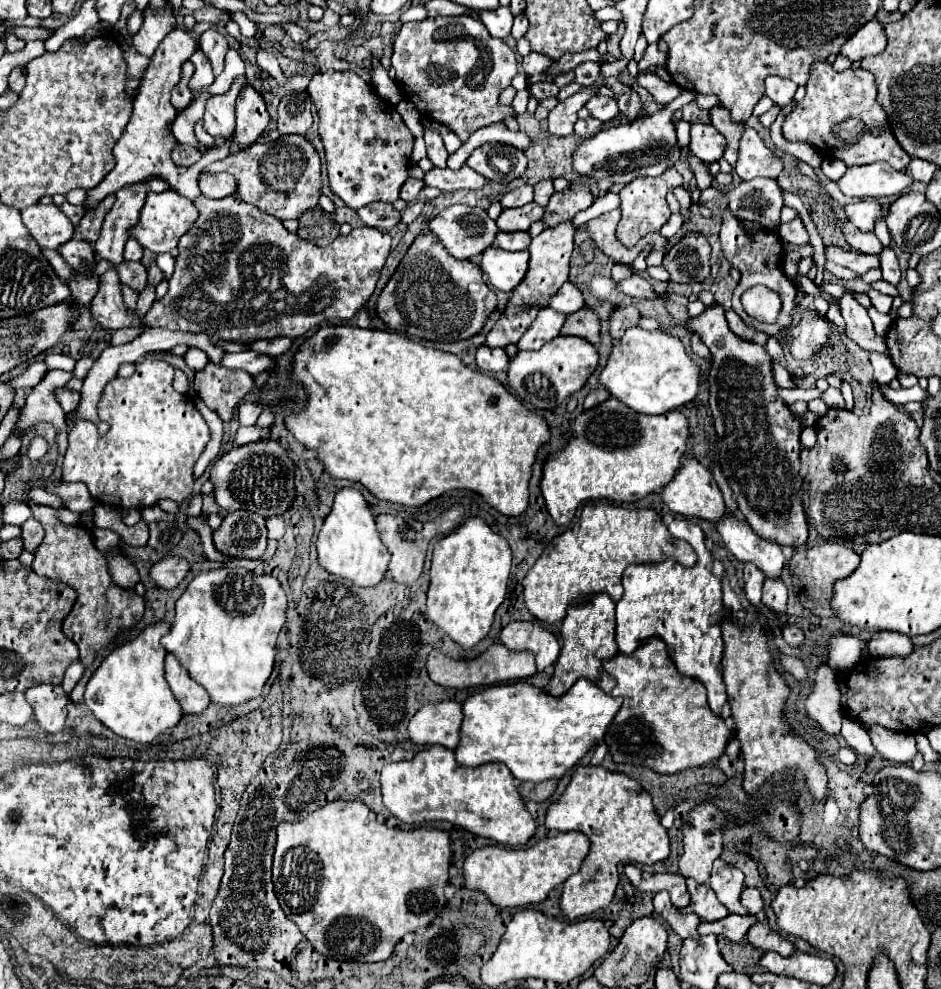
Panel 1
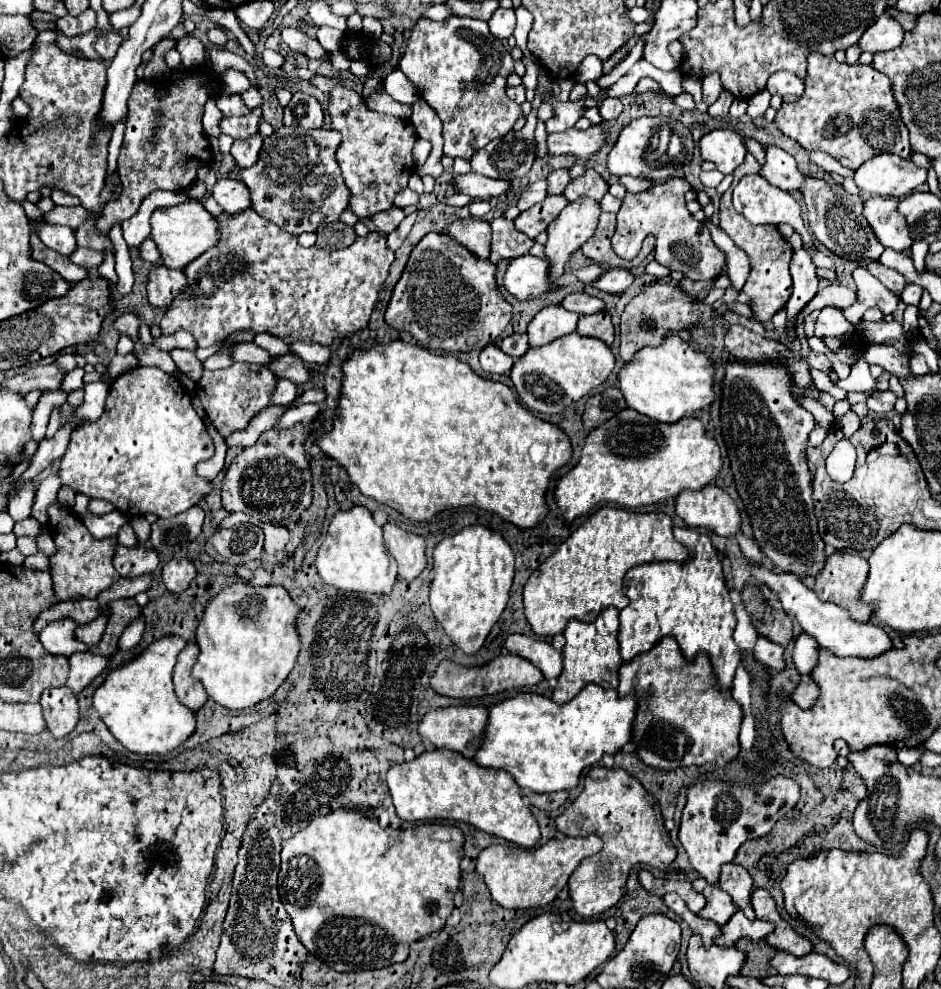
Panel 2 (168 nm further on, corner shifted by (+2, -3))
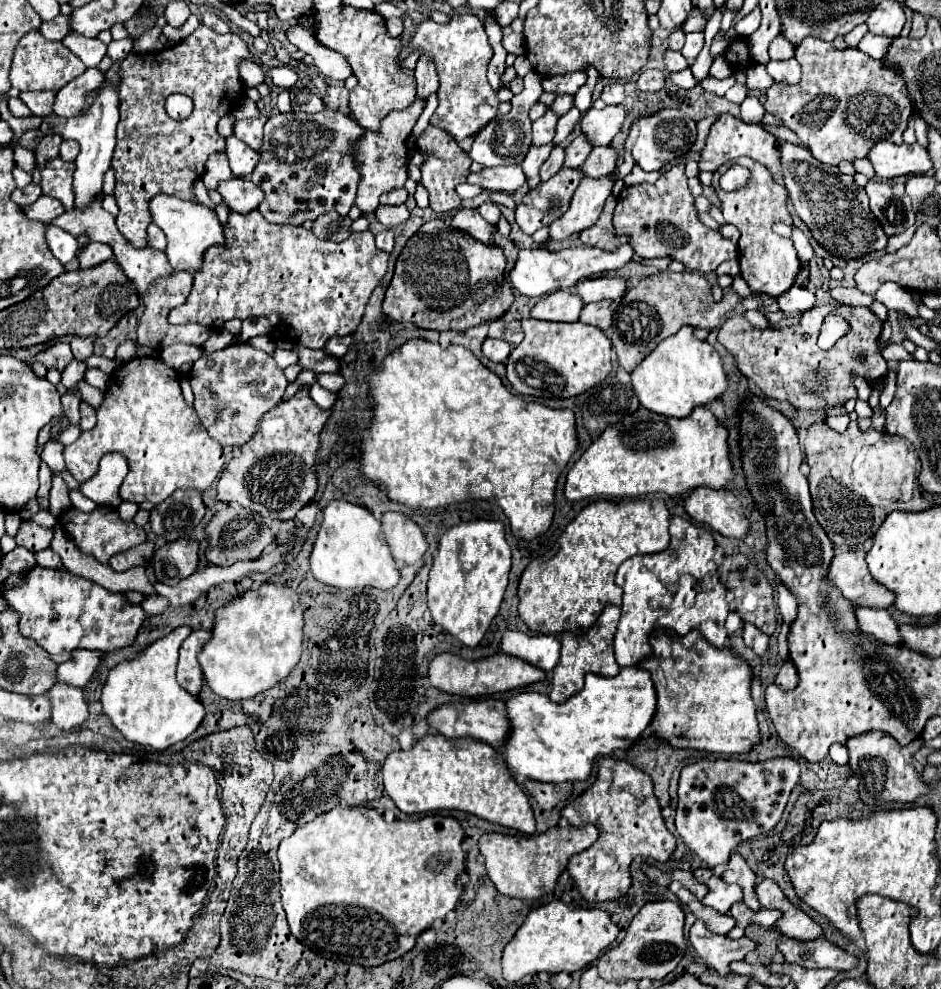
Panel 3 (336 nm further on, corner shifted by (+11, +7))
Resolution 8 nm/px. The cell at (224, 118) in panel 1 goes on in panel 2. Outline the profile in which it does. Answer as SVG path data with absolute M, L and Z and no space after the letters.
M257 107L251 110L247 117L222 117L218 125L220 125L220 131L230 135L232 139L246 139L258 131L261 119L262 109Z

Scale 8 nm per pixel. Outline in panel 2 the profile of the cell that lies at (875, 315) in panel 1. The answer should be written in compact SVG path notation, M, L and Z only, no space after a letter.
M836 284L829 285L828 287L819 290L790 324L796 327L812 311L821 310L826 306L835 306L845 309L851 306L855 300L856 293L851 289Z

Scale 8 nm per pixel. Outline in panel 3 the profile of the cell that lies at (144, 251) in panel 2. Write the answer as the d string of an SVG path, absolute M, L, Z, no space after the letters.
M155 223L149 225L149 229L147 229L147 239L149 239L149 247L165 249L165 233L163 233Z

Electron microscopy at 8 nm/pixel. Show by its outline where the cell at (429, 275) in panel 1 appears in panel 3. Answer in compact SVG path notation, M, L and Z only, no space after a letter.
M443 219L427 221L405 245L397 259L395 275L387 289L383 301L383 313L399 323L413 323L419 329L435 329L435 331L457 331L463 333L469 327L487 323L491 319L499 319L515 301L513 289L505 279L505 253L497 245L477 243L471 235L463 231L455 231Z

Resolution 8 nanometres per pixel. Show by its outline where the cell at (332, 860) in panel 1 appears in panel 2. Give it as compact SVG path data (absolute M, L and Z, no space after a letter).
M336 809L320 819L314 819L306 829L298 831L292 839L282 843L282 865L278 873L278 891L282 897L282 903L292 919L294 931L300 939L300 943L316 955L320 961L330 965L336 971L364 971L364 969L380 969L388 967L392 963L400 963L408 957L408 947L412 941L422 939L430 935L432 931L438 931L444 927L448 915L454 909L452 895L458 889L458 879L460 879L460 849L462 849L464 837L458 827L452 825L438 825L438 823L426 823L414 829L384 829L376 819L370 819L362 813L356 811L346 811L346 809Z

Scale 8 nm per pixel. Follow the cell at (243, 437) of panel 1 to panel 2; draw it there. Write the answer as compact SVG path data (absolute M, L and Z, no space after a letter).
M306 403L302 407L292 407L278 419L278 423L272 429L290 429L296 423L308 425L318 415L318 409L320 409L318 403Z

